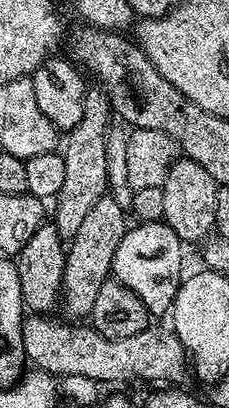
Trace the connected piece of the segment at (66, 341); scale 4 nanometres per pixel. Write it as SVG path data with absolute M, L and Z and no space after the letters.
M47 314L24 315L21 330L28 361L38 371L47 372L50 376L93 378L100 385L107 386L119 384L122 380L179 380L183 371L189 368L187 352L182 342L175 337L174 331L162 332L155 326L148 326L141 334L109 340L96 328L74 328L71 324L62 324L51 318Z

